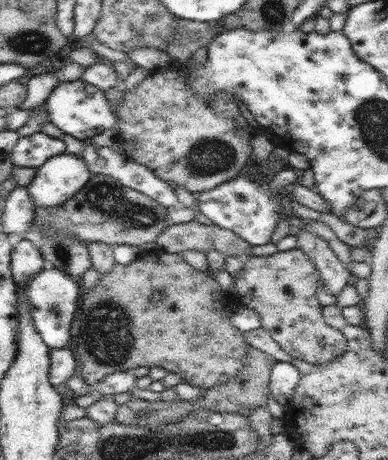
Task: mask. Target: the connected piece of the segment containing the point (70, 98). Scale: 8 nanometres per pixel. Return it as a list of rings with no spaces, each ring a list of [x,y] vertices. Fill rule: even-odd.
[[[81,79],[59,82],[45,100],[45,105],[47,105],[47,113],[49,113],[51,123],[57,125],[59,130],[81,141],[93,138],[93,136],[99,136],[101,132],[105,132],[109,128],[114,129],[117,126],[116,113],[105,97],[104,92]]]

